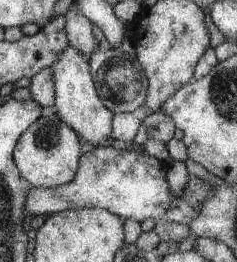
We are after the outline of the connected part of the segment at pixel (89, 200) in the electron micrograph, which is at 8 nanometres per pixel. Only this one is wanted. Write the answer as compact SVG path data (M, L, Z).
M100 145L79 157L79 166L71 182L55 188L29 187L25 208L34 215L50 215L76 208L102 208L123 220L132 218L143 222L152 218L156 222L162 220L189 225L212 193L213 185L210 182L189 174L184 191L175 196L169 188L167 165L163 161L144 150L119 150Z

